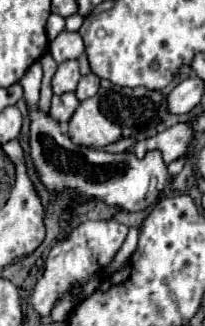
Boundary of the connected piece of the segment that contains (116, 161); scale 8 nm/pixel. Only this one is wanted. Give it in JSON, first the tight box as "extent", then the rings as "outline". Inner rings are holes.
{"extent":[21,61,167,211],"outline":[[[37,61],[27,69],[21,83],[25,89],[25,101],[29,103],[31,109],[31,133],[29,133],[31,157],[35,161],[43,185],[51,191],[63,191],[71,187],[77,191],[77,195],[97,197],[107,205],[119,205],[127,211],[145,211],[147,207],[151,207],[157,201],[163,187],[167,185],[167,165],[163,163],[161,153],[149,151],[143,159],[137,159],[133,151],[105,153],[101,149],[87,149],[75,145],[63,133],[63,129],[55,119],[51,119],[47,113],[41,113],[37,109],[41,77],[43,71],[41,71],[41,63]]]}

